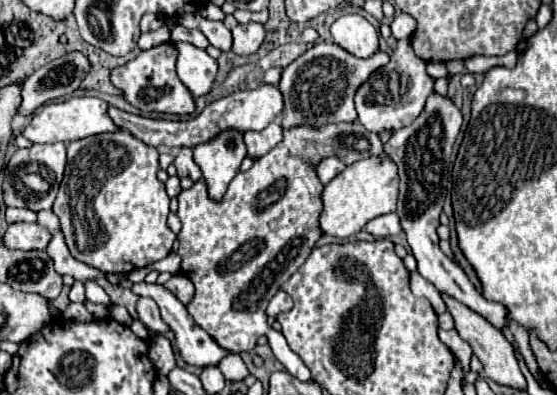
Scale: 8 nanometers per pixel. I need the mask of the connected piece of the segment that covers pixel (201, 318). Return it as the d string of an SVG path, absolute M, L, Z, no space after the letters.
M360 122L328 124L320 126L320 130L312 126L294 126L286 128L284 140L268 154L254 160L254 166L248 172L238 172L234 176L220 202L212 202L212 198L208 198L204 180L194 182L192 188L178 194L178 218L182 222L182 230L176 236L180 242L178 254L182 258L180 274L188 276L196 288L188 304L188 312L196 324L200 324L222 348L240 354L252 350L260 336L268 336L272 332L266 322L268 302L280 290L280 286L306 262L312 248L322 236L318 218L322 210L324 186L318 178L316 194L316 158L330 156L332 142L336 144L334 152L352 152L352 162L366 156L384 154L378 136L368 132Z

